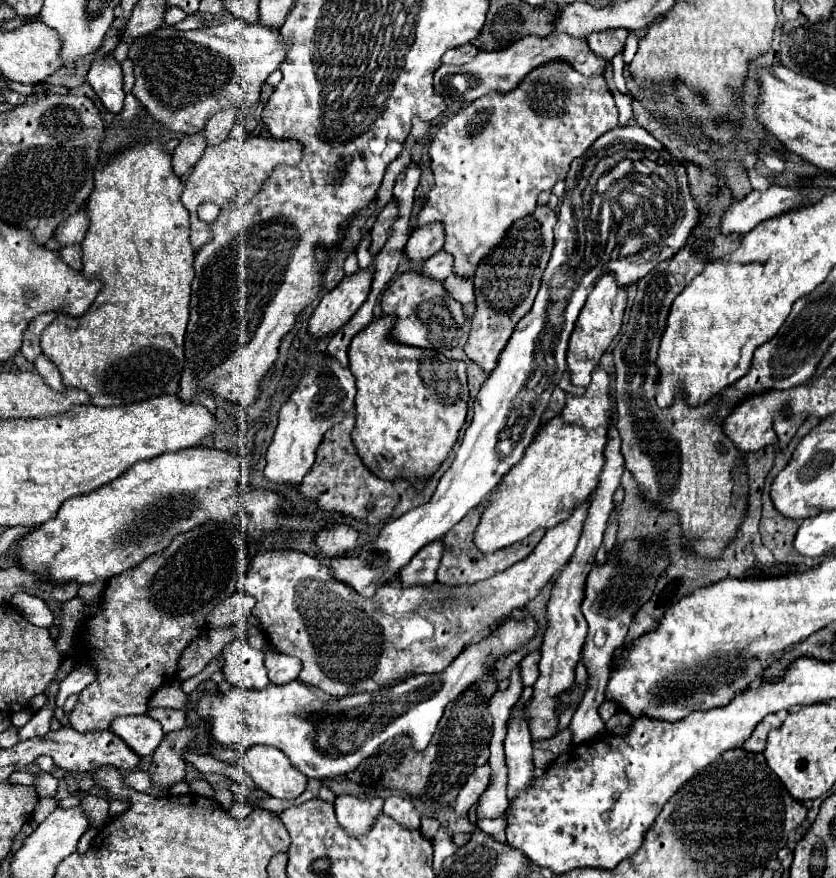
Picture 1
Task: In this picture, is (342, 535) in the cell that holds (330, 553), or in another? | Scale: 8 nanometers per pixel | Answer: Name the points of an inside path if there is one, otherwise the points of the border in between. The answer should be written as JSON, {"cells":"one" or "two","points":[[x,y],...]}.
{"cells":"one","points":[[339,545]]}

